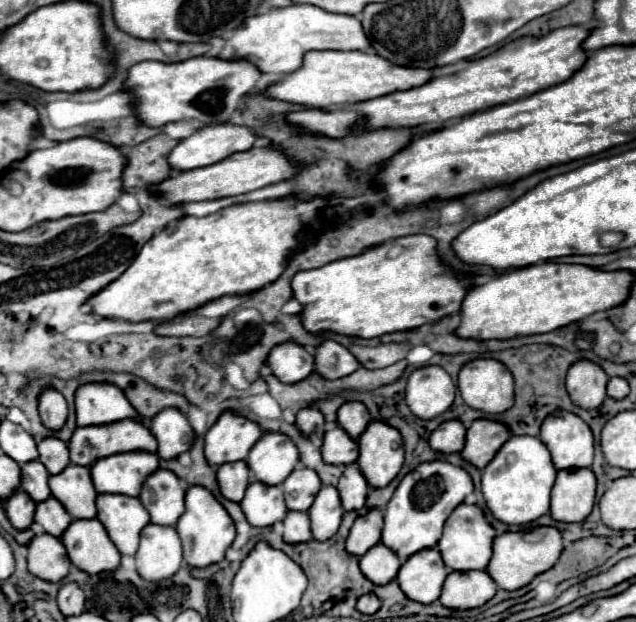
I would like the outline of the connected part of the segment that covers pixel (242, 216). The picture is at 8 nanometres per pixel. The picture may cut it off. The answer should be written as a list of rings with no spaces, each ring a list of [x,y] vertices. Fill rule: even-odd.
[[[278,198],[228,206],[204,218],[184,216],[152,236],[124,274],[88,298],[92,314],[126,322],[172,320],[178,314],[192,312],[212,300],[256,292],[284,272],[290,250],[296,250],[296,226],[300,226],[300,222],[312,222],[312,226],[316,226],[316,222],[320,222],[318,210],[322,210],[324,204],[326,202],[296,202],[296,206],[288,206],[288,198]]]

